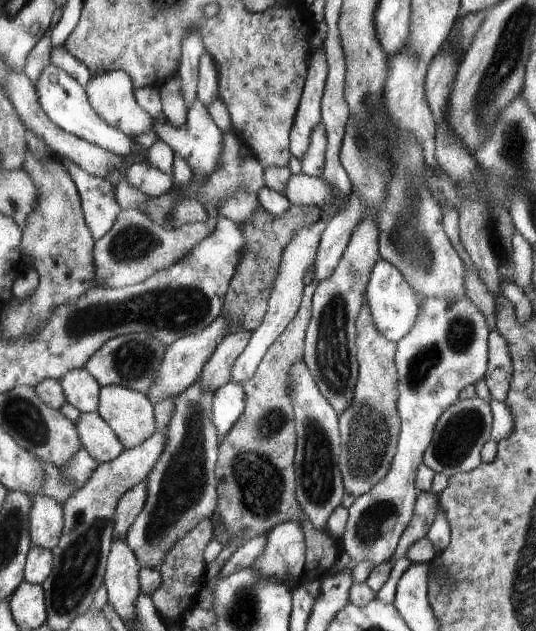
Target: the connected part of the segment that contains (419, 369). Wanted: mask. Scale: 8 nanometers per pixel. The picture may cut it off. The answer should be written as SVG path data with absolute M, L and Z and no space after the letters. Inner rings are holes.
M426 297L412 330L397 342L394 362L396 362L396 372L398 372L396 410L398 410L401 420L399 443L386 478L380 480L370 492L356 497L354 504L348 508L349 516L346 529L340 542L342 553L353 564L368 560L377 565L390 561L390 558L396 554L400 537L412 518L416 498L419 494L415 485L416 470L423 463L424 453L432 440L440 415L451 404L459 400L458 394L463 388L484 380L488 374L489 334L490 329L484 316L480 314L480 310L472 304L468 297L454 300L454 302L448 302L444 298Z

